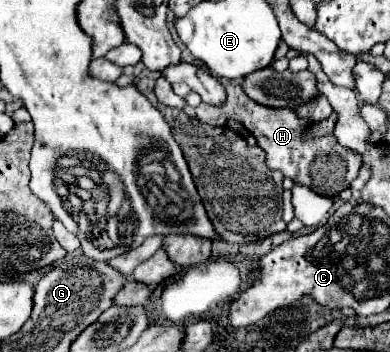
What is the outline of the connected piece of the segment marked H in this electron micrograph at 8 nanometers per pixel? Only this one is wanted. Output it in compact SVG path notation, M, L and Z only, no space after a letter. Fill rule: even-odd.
M227 84L225 92L227 92L227 98L221 106L199 104L193 110L191 106L185 106L183 112L187 116L193 114L193 118L197 118L199 122L205 122L214 127L225 126L229 118L239 120L249 130L249 134L257 138L257 144L265 150L267 166L271 170L283 172L283 176L289 176L293 182L301 182L309 186L317 194L337 196L341 190L349 188L349 184L357 178L359 168L361 168L361 156L349 148L343 148L333 134L307 136L307 130L313 126L309 124L309 120L299 118L295 110L291 108L267 108L267 106L255 104L237 84Z

